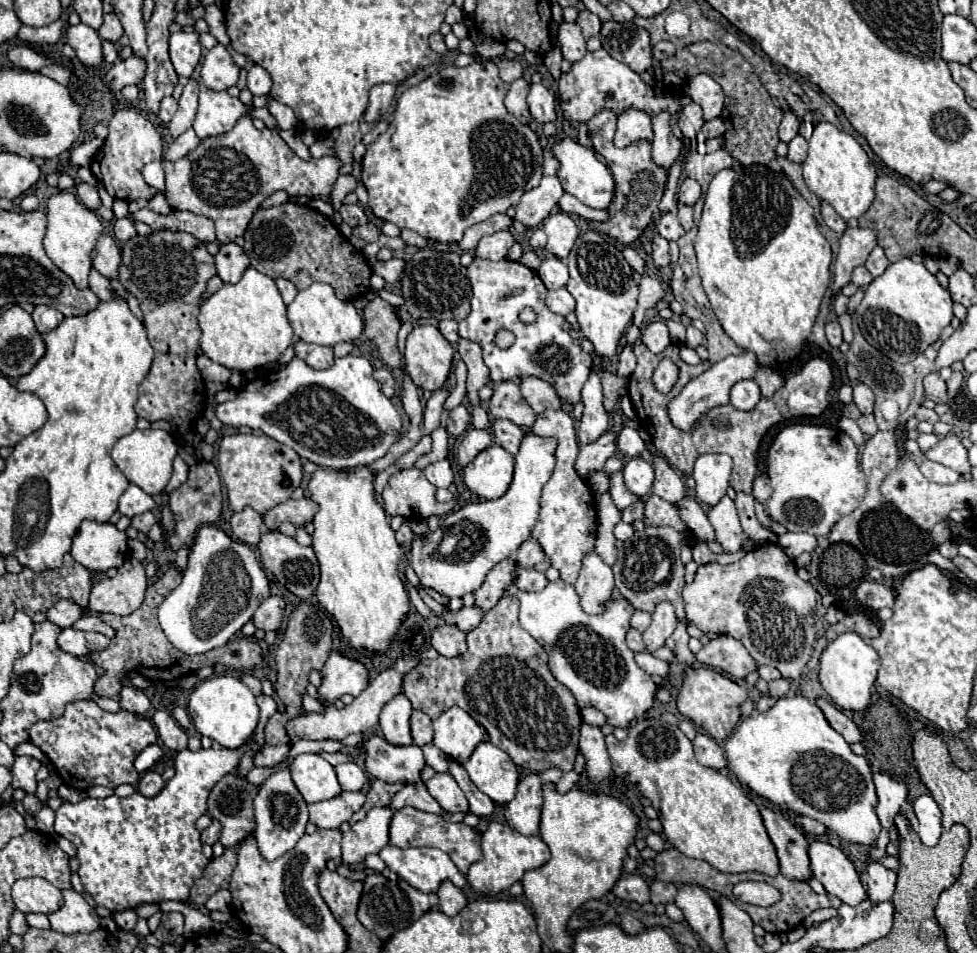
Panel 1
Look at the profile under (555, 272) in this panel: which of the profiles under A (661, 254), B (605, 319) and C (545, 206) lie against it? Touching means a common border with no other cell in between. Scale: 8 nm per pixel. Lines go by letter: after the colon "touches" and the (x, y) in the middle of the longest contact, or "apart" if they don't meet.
A: apart
B: touches (567, 271)
C: apart

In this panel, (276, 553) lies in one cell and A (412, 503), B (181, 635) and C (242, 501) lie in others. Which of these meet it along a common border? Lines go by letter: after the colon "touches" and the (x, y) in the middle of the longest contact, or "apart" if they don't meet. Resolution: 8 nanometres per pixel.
A: apart
B: touches (259, 559)
C: apart

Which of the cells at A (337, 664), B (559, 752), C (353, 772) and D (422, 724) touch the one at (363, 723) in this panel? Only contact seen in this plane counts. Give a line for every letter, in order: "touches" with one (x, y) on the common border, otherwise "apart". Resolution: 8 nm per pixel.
A: touches (364, 689)
B: touches (409, 672)
C: apart
D: apart

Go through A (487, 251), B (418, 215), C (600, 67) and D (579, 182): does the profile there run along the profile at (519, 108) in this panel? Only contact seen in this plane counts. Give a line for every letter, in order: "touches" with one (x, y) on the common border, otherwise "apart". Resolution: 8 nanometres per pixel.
A: apart
B: touches (511, 112)
C: apart
D: apart

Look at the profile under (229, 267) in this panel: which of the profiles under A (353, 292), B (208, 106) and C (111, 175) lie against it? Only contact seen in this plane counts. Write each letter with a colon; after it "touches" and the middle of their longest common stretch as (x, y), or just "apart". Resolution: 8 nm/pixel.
A: touches (246, 255)
B: apart
C: apart

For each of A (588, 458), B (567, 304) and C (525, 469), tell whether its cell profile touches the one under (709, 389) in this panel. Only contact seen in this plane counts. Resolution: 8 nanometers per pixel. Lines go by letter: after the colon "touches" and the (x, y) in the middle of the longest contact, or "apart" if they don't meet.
A: apart
B: apart
C: apart

